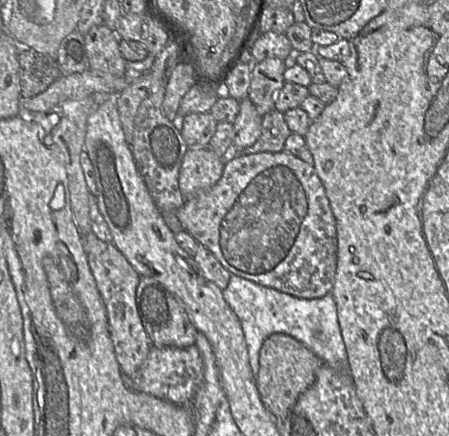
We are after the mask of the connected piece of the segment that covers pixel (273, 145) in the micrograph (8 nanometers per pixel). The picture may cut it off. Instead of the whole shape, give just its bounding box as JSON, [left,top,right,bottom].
[238,109,291,154]

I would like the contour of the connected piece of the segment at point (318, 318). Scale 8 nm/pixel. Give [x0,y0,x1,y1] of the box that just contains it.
[222,274,347,375]

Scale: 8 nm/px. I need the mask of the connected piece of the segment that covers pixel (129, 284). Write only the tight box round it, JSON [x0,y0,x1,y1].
[81,231,152,376]

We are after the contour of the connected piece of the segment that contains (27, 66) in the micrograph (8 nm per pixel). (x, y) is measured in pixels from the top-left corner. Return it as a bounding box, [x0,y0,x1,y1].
[18,49,63,99]

